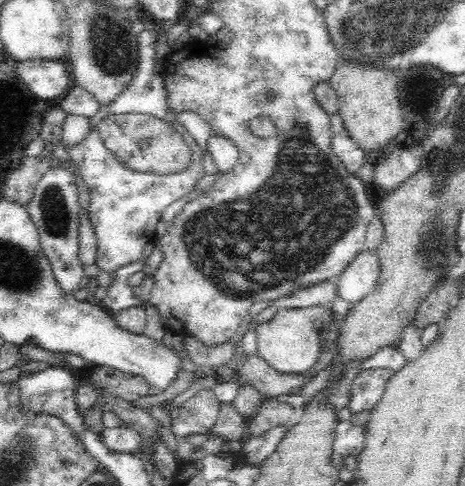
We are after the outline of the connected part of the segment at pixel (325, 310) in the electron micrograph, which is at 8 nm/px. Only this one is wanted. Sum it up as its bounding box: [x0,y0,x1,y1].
[255,305,333,373]

